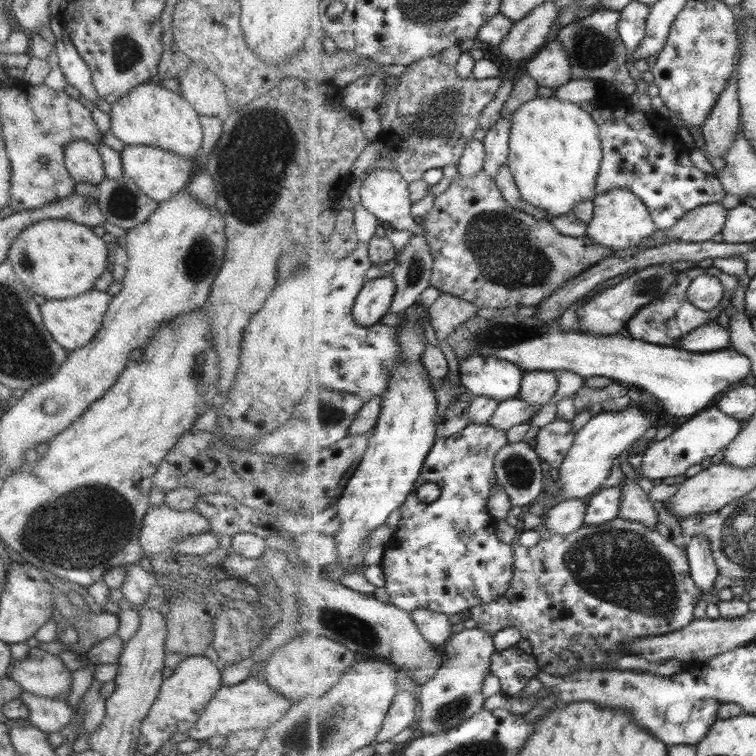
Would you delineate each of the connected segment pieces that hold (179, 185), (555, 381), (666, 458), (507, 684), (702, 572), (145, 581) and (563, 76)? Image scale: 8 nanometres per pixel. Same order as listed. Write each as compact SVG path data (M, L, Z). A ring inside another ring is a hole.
M125 145L121 151L121 161L124 172L128 178L136 182L136 186L145 193L146 196L154 198L158 203L166 202L180 190L187 188L187 184L193 176L195 162L182 158L174 152L162 150L154 146Z
M528 371L518 398L526 400L541 410L556 398L558 388L560 388L560 378L556 371Z
M719 407L704 411L691 418L666 440L655 442L646 449L641 472L644 478L652 481L686 475L692 466L701 465L706 458L712 458L726 450L744 430L745 425L740 419L724 413Z
M527 644L497 651L493 657L492 673L501 680L502 691L516 696L530 684L532 678L538 678L543 671L536 654Z
M708 537L690 538L687 545L690 562L692 566L692 574L700 589L702 595L707 601L710 600L712 590L716 588L716 580L721 574L714 551L712 551L712 541Z
M128 565L128 572L126 572L126 580L122 584L120 590L122 595L122 604L129 608L140 609L148 600L148 593L150 588L156 585L158 575L156 575L152 570L146 571L140 565Z
M557 39L549 43L527 63L527 72L532 77L536 77L541 86L556 89L574 79L570 55L568 55L564 43Z

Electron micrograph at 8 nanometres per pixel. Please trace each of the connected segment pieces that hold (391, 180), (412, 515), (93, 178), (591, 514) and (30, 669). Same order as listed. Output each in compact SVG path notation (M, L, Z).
M373 167L361 178L361 197L364 206L380 218L382 224L391 226L394 230L407 230L412 234L423 233L423 225L416 222L412 208L412 196L410 196L410 182L397 168L374 169Z
M473 422L464 431L446 440L438 439L417 486L436 483L442 493L436 501L426 503L418 498L417 490L414 491L401 509L402 518L399 529L395 531L395 538L385 548L382 560L386 571L385 586L394 605L410 613L426 608L457 618L464 610L471 611L476 606L492 604L506 596L516 574L516 549L500 538L500 522L490 512L490 497L500 486L496 470L498 452L508 444L507 430L490 423Z
M74 140L66 145L65 167L76 183L98 184L104 180L104 163L94 143Z
M624 486L599 490L589 499L587 525L600 525L620 517Z
M43 649L31 651L31 655L13 665L8 676L22 686L22 690L46 698L62 698L72 690L72 671L59 655Z

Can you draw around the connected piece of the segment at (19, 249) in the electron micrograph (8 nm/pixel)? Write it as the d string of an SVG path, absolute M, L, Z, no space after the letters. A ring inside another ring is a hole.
M46 218L22 230L13 240L7 260L32 292L46 298L65 299L92 290L98 277L109 269L111 253L106 244L90 226L79 225L70 218Z

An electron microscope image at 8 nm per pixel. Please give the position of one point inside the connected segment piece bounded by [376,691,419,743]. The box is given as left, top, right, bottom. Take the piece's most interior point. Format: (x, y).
(402, 715)

